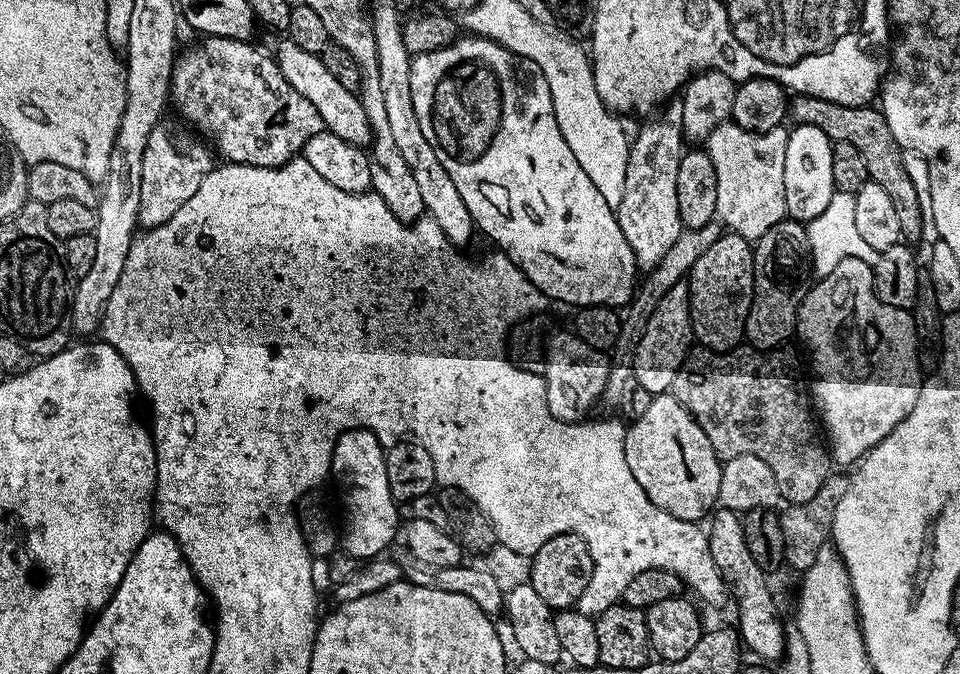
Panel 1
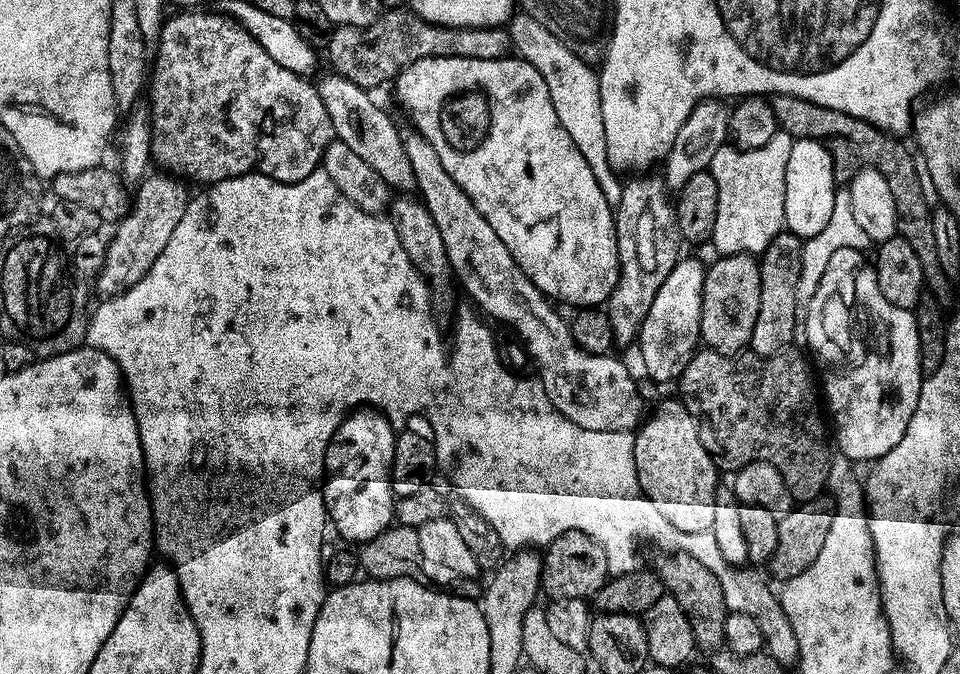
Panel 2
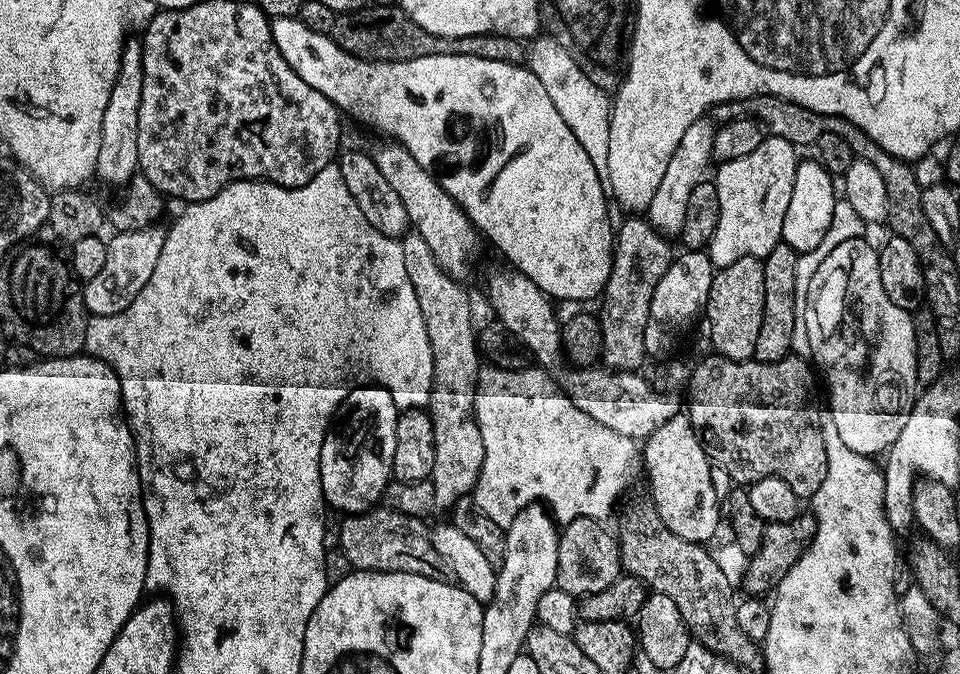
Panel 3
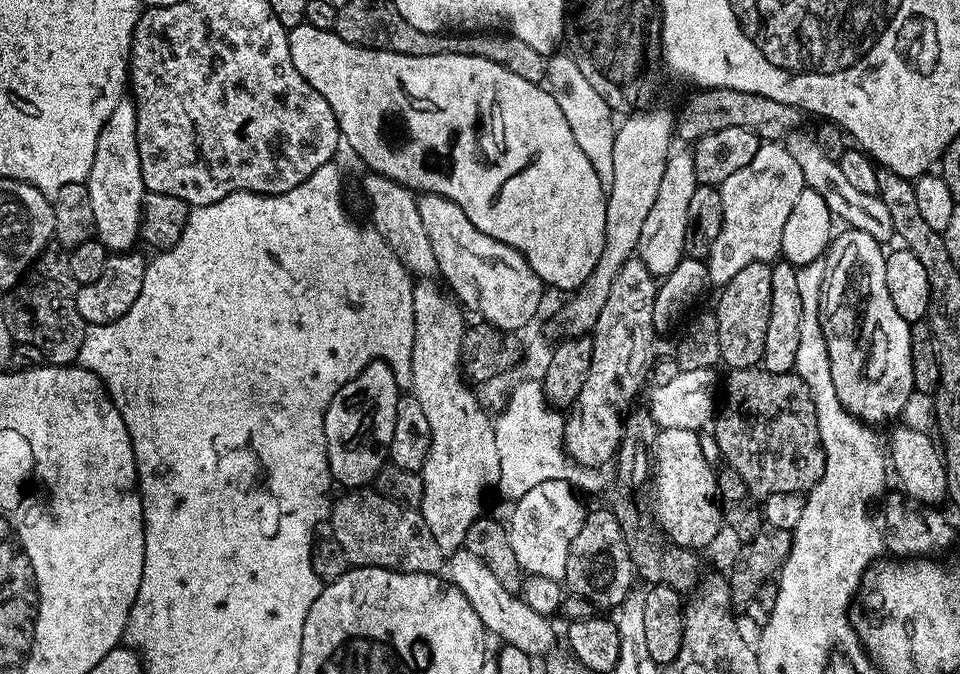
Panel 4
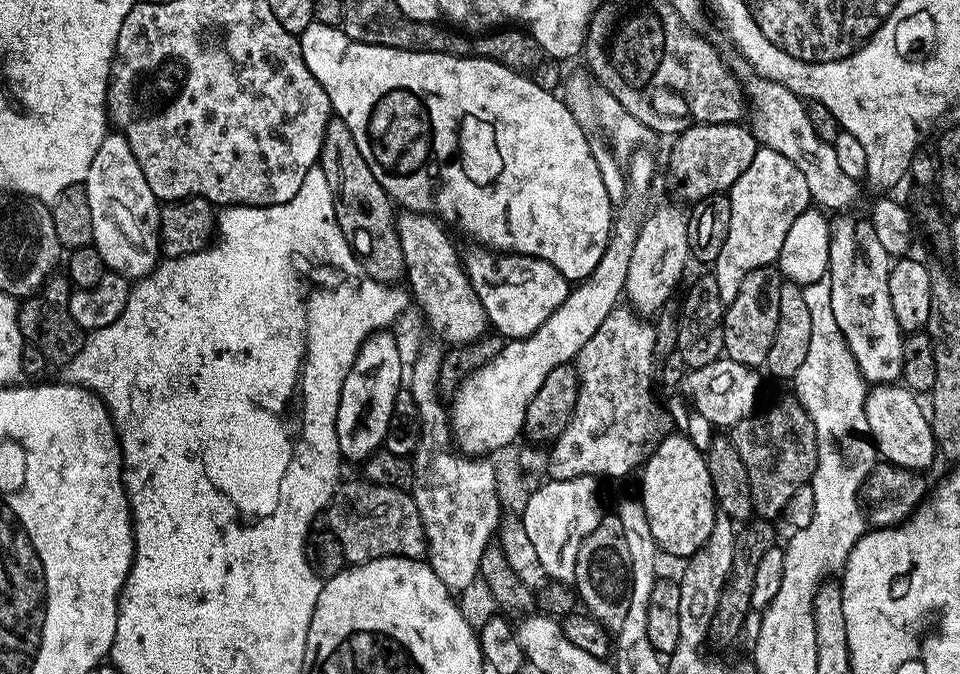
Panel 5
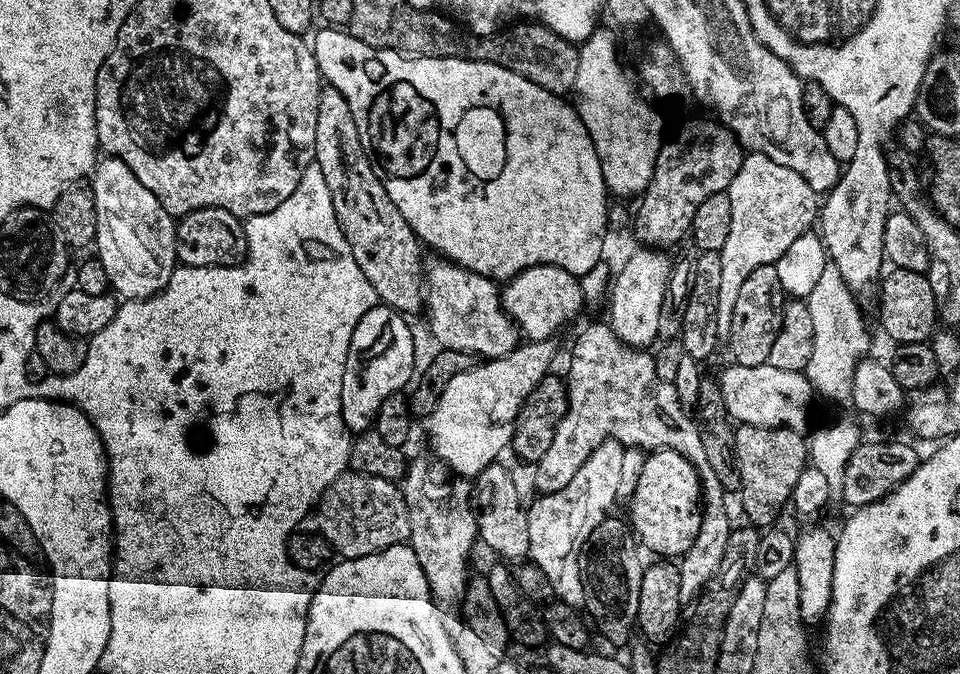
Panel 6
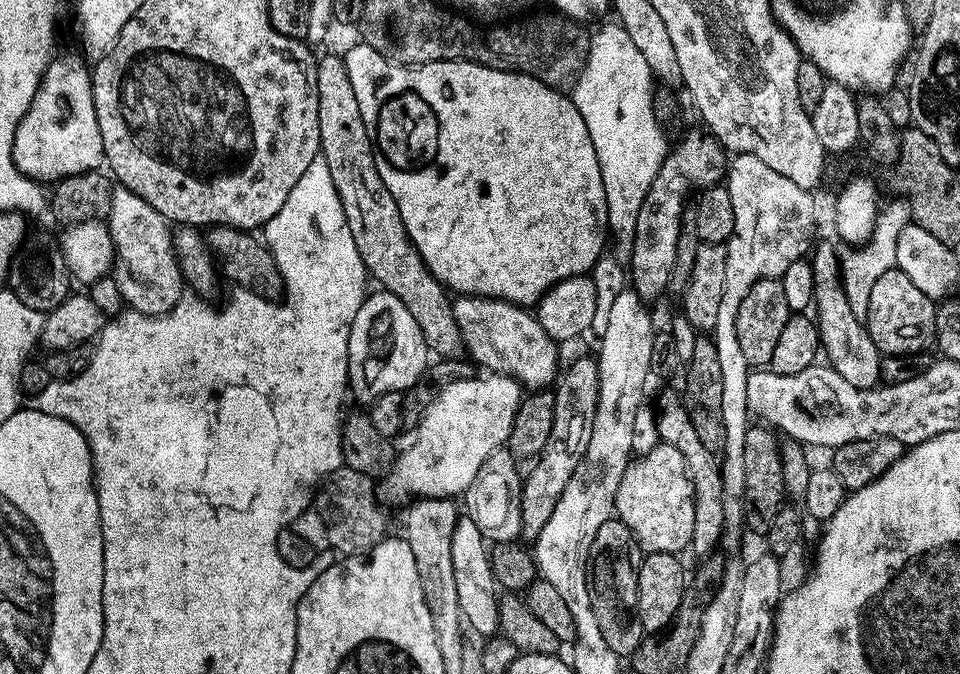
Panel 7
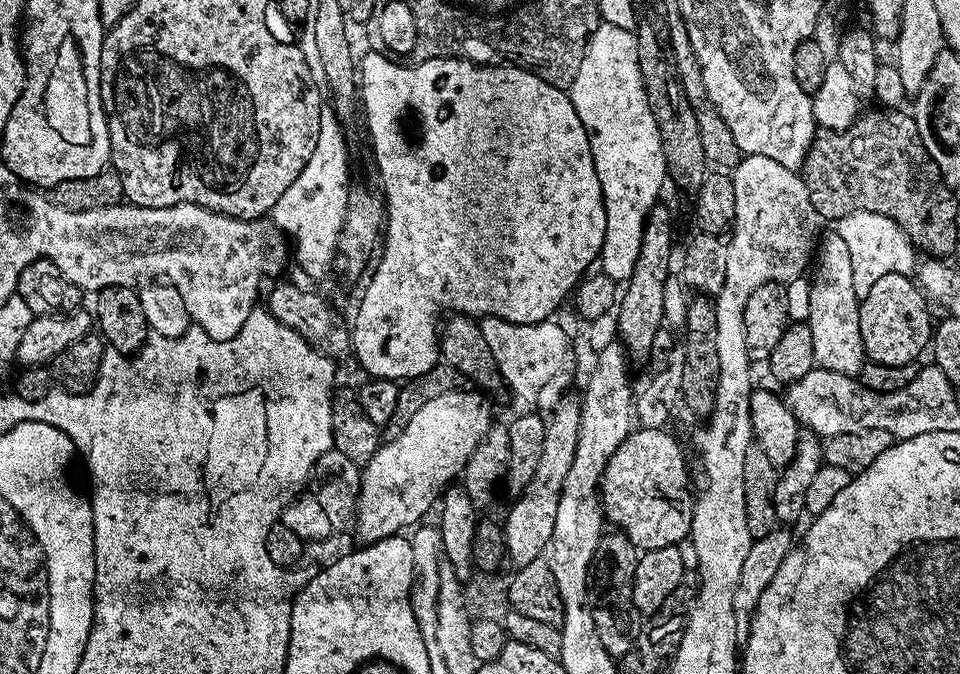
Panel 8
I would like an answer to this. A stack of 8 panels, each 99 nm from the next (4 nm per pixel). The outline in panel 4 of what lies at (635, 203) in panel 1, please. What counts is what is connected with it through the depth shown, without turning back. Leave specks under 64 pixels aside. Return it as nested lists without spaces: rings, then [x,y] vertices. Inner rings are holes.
[[[638,258],[628,260],[618,270],[614,286],[610,286],[610,298],[606,298],[606,306],[602,306],[602,314],[598,314],[596,327],[590,333],[592,357],[586,386],[582,386],[582,394],[578,394],[564,421],[564,450],[569,460],[578,465],[599,469],[619,450],[624,415],[649,379],[654,361],[652,347],[658,339],[654,326],[657,287],[657,277]]]

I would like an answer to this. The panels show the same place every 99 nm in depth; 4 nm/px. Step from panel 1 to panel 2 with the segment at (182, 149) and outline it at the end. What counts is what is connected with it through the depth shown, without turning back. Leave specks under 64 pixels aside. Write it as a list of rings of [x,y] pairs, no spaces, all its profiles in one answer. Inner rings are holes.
[[[163,170],[154,172],[139,181],[136,200],[134,196],[130,211],[115,225],[116,233],[112,240],[110,236],[107,241],[106,262],[94,281],[94,288],[101,292],[101,297],[117,296],[145,276],[150,266],[158,260],[158,254],[166,248],[166,242],[170,242],[174,226],[178,226],[178,222],[182,222],[182,214],[186,214],[190,199],[189,185]]]

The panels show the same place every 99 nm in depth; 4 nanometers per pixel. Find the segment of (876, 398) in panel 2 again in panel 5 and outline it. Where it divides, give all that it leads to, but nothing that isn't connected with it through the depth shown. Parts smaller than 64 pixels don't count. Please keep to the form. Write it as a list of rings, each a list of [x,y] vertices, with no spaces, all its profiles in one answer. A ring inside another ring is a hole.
[[[852,214],[841,215],[844,216],[841,220],[833,219],[830,224],[832,237],[826,277],[830,286],[830,310],[834,312],[834,322],[838,324],[838,330],[865,381],[872,386],[891,384],[900,380],[904,336],[894,318],[894,306],[890,306],[890,257],[886,250],[882,250],[882,242],[878,242],[878,234],[874,234],[871,223],[856,224],[855,218],[848,215]]]

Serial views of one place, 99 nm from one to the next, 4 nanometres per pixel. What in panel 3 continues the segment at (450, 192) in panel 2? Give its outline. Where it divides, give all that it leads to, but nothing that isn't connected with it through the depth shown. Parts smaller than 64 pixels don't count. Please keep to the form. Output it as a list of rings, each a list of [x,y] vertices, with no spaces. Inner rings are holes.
[[[508,270],[503,276],[500,272],[492,272],[488,276],[488,300],[496,311],[495,319],[519,338],[520,343],[530,353],[537,365],[551,374],[560,385],[561,392],[582,410],[582,414],[590,414],[594,422],[606,426],[610,430],[622,434],[626,438],[643,442],[647,440],[662,422],[670,422],[682,408],[682,404],[668,392],[657,390],[648,385],[640,374],[632,370],[609,371],[604,366],[577,368],[566,366],[566,357],[560,347],[561,321],[556,320],[553,301],[530,278],[520,272]]]

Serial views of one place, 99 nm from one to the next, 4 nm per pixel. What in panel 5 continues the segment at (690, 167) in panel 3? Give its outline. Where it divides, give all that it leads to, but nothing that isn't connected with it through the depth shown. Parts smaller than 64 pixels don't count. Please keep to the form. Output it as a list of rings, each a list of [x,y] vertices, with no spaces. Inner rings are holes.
[[[660,204],[645,215],[638,242],[634,242],[634,254],[630,257],[630,270],[626,273],[624,287],[627,303],[645,318],[659,313],[663,309],[660,307],[671,298],[676,283],[683,278],[687,264],[690,264],[690,253],[685,209],[675,208],[672,204]]]

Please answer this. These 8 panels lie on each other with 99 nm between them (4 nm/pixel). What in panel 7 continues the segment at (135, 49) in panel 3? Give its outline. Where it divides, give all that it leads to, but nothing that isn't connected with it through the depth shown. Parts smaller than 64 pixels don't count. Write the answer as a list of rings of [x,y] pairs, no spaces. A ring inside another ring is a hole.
[[[116,186],[112,190],[112,201],[106,223],[112,239],[114,275],[125,305],[133,312],[141,312],[147,316],[161,316],[169,312],[186,292],[186,281],[174,251],[174,240],[170,232],[168,236],[169,221],[165,220],[162,214],[158,214],[158,210],[150,206],[150,202],[138,198],[138,194],[134,194],[129,188]]]

